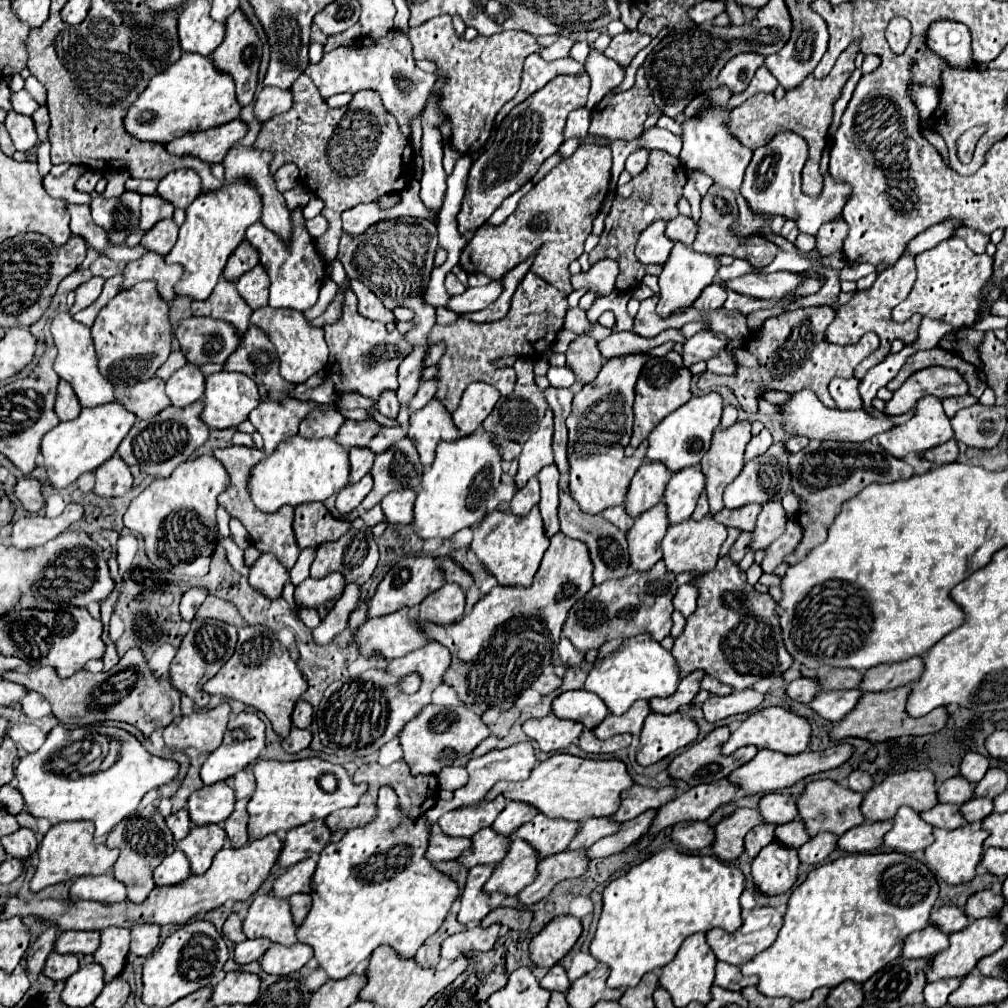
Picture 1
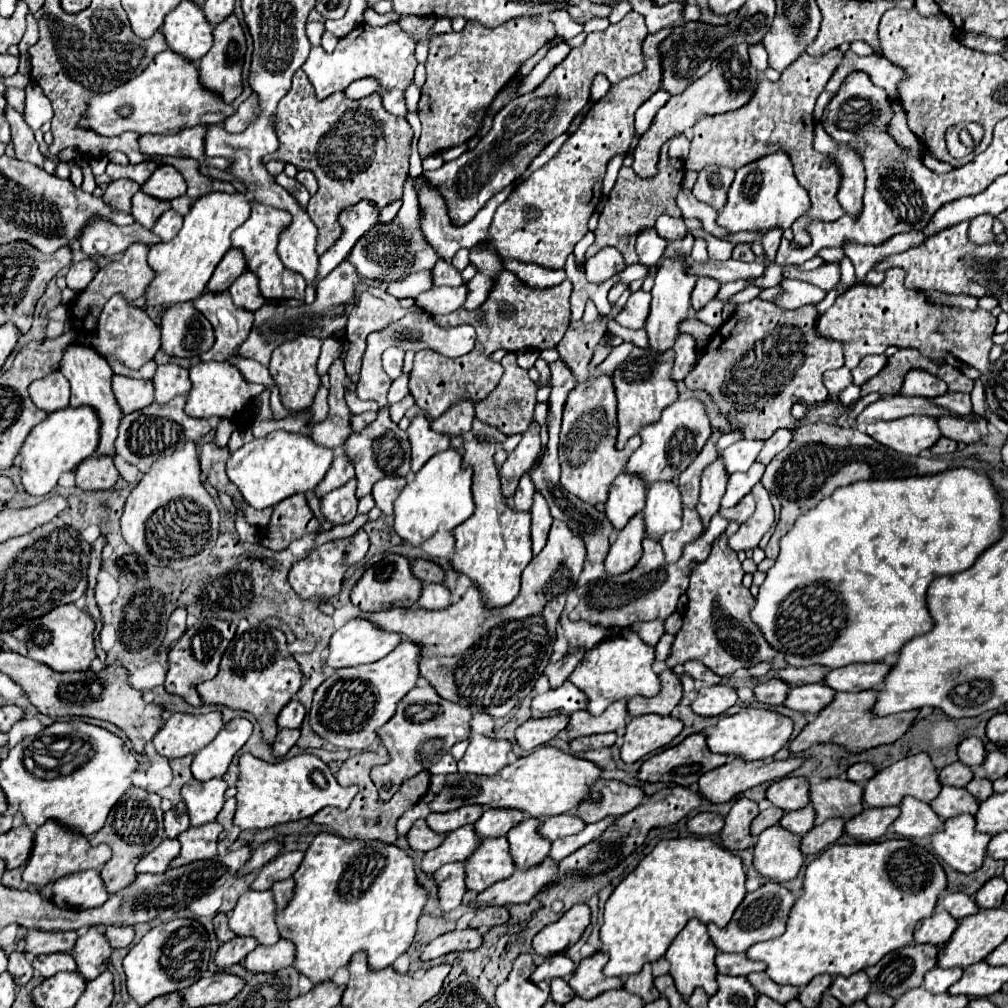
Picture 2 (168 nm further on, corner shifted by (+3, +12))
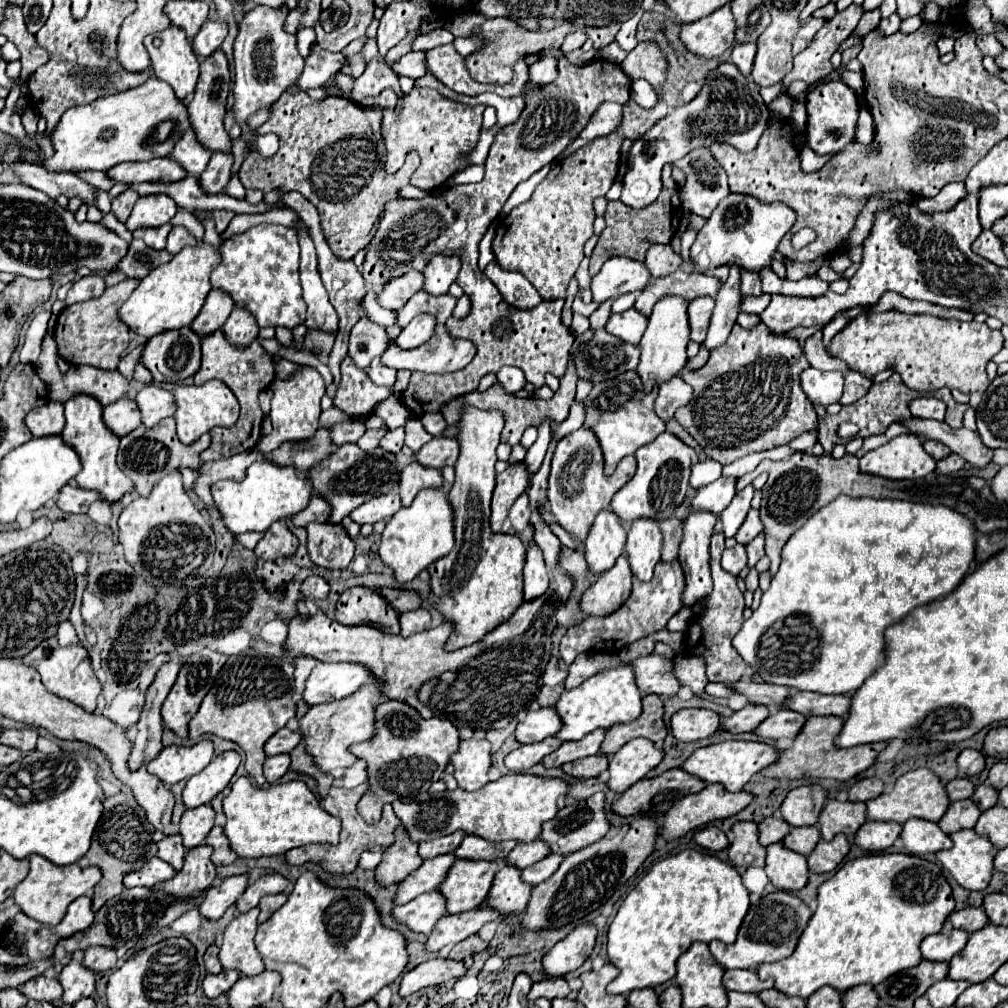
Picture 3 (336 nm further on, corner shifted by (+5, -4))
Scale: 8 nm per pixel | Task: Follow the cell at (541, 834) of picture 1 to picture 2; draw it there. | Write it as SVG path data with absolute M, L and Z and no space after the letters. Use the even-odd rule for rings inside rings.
M528 818L520 826L512 828L508 834L510 854L514 856L514 866L518 870L542 864L542 860L550 852L550 840L538 836L538 826L540 826L538 818Z

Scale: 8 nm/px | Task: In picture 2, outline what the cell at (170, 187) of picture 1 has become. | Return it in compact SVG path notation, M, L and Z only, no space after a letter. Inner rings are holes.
M160 166L150 180L142 184L142 192L156 200L174 200L186 194L186 182L174 166Z

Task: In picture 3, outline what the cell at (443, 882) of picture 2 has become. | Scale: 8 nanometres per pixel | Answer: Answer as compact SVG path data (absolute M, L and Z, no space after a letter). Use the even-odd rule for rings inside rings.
M432 890L428 894L420 894L408 904L396 906L392 914L414 932L428 936L434 930L436 922L446 916L446 898L440 890Z

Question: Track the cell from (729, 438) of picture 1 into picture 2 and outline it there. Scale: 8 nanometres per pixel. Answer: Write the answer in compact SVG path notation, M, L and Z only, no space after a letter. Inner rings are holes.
M718 458L714 464L710 464L704 474L702 474L702 484L700 484L700 498L696 504L696 512L704 524L704 530L710 524L710 518L720 510L720 500L724 496L728 482L728 474L722 466L722 460Z

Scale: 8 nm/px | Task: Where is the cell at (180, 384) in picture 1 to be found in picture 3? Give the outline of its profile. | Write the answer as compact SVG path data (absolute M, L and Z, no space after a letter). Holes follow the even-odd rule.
M148 384L144 390L140 390L136 404L140 406L144 426L156 426L162 418L174 416L176 412L174 394L158 384Z

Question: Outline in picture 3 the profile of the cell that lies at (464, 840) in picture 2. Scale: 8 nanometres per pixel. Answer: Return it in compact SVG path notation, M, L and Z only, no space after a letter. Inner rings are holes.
M442 854L442 856L436 856L436 858L424 860L422 866L416 872L408 874L400 882L400 888L398 888L394 902L406 904L406 902L414 900L416 896L420 896L424 892L436 890L444 882L444 878L448 876L448 870L452 868L454 862L456 862L454 854Z

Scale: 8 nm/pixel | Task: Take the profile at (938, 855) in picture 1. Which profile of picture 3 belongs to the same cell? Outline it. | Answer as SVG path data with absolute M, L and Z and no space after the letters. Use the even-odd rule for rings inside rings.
M960 830L950 836L954 846L936 852L937 862L966 890L984 890L992 878L996 848L974 830Z

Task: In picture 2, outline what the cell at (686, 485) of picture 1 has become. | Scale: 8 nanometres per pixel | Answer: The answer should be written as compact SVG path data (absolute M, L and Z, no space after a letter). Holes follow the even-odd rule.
M654 482L646 492L646 506L642 510L646 536L662 538L670 530L682 526L682 502L674 482Z

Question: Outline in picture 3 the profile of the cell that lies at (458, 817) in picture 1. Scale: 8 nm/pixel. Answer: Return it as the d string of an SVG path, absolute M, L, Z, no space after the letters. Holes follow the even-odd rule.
M458 830L454 834L448 834L448 836L442 836L442 838L434 838L434 840L426 840L426 842L420 842L420 850L418 854L426 860L426 858L434 858L434 856L440 856L440 854L448 854L448 852L454 852L460 842L464 840L466 832Z

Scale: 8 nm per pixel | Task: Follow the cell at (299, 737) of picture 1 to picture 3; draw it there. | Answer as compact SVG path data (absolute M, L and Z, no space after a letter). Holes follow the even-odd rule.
M276 754L276 756L268 756L266 762L264 762L264 776L270 784L278 782L284 772L288 770L290 766L290 756L288 754Z

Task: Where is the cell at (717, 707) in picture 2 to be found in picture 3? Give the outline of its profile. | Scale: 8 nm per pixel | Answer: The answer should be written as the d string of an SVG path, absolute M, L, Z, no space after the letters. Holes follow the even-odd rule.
M702 708L678 710L670 720L670 728L678 740L694 742L714 734L720 728L720 716L712 710Z

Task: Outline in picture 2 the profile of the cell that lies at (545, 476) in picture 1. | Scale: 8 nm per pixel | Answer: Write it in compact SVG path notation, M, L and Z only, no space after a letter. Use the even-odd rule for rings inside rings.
M538 492L534 496L534 504L532 504L530 514L532 514L532 554L538 556L538 552L542 552L542 548L546 546L548 530L552 526L552 516L550 516L548 504Z

